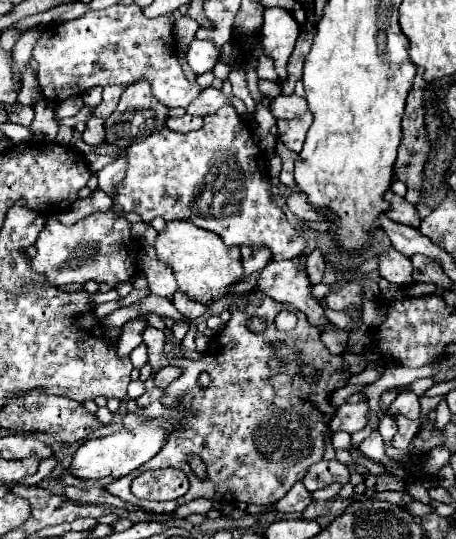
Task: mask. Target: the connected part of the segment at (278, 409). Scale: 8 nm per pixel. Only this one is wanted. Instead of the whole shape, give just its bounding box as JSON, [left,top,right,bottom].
[106,292,350,514]

